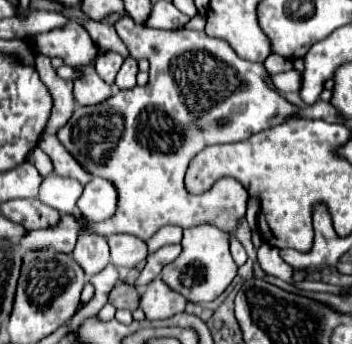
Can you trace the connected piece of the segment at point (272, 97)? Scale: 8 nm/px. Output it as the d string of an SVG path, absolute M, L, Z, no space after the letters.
M131 17L119 19L115 23L115 29L135 59L143 59L143 57L149 59L151 63L149 83L145 87L133 87L127 91L119 89L115 95L111 95L109 99L97 105L75 107L71 119L57 131L57 137L89 175L103 177L113 183L119 197L117 213L105 219L103 223L77 223L75 215L61 215L59 225L27 231L23 235L21 245L27 251L53 251L53 253L71 255L77 237L81 235L83 229L89 229L105 237L115 233L127 233L147 241L165 225L195 227L209 223L233 235L239 221L245 215L245 205L247 205L245 187L233 177L221 177L215 181L215 185L209 191L193 195L185 189L185 171L189 167L189 161L207 145L243 141L253 133L287 123L289 119L285 117L295 113L295 105L291 105L287 99L283 99L277 91L273 91L265 83L267 77L265 65L237 57L237 53L229 47L229 43L225 43L225 39L213 39L205 35L205 31L191 31L191 29L179 29L179 31L149 29L135 23Z

